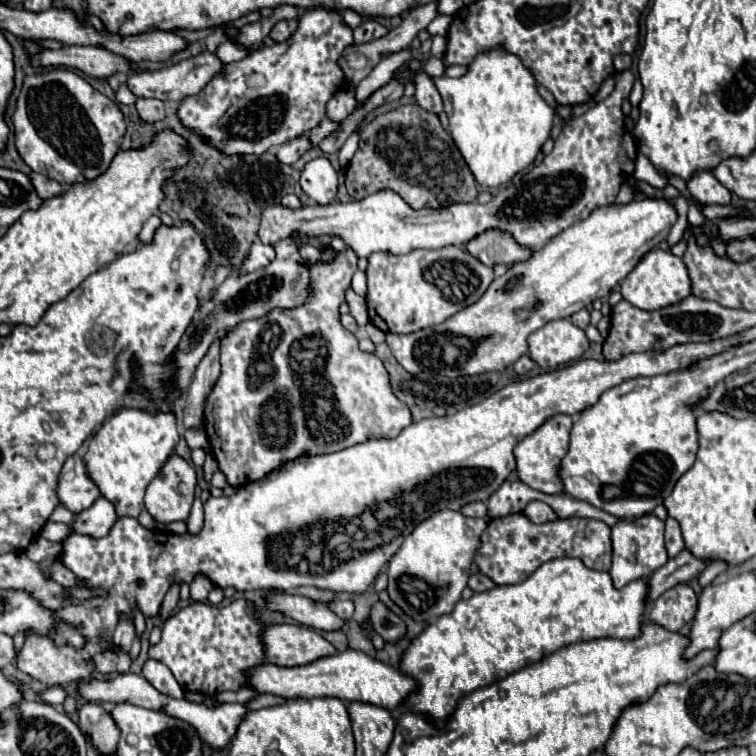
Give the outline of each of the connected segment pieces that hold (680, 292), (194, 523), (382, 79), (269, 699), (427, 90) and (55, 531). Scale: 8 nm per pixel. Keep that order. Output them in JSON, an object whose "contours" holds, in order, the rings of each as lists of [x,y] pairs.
{"contours":[[[[653,250],[633,268],[633,272],[621,282],[621,294],[627,302],[641,310],[659,310],[685,300],[691,294],[691,278],[681,258],[665,250]]],[[[199,498],[193,502],[191,514],[189,514],[189,518],[187,518],[187,524],[189,524],[189,534],[199,532],[199,528],[203,526],[203,502],[201,502]]],[[[403,50],[399,54],[391,54],[387,58],[383,58],[375,68],[373,72],[357,86],[357,106],[363,106],[363,102],[375,92],[379,90],[381,86],[385,86],[393,76],[395,76],[395,70],[403,64],[403,62],[409,62],[411,58],[411,50]]],[[[261,694],[257,696],[253,702],[249,702],[247,706],[251,710],[261,710],[261,708],[271,708],[271,706],[279,706],[279,704],[285,704],[287,698],[283,696],[275,696],[275,694]]],[[[417,68],[417,70],[413,70],[413,82],[415,82],[417,104],[423,110],[439,114],[443,110],[443,104],[441,104],[441,96],[439,96],[439,92],[437,92],[431,76],[423,68]]],[[[47,522],[41,530],[41,536],[51,540],[51,542],[63,542],[69,536],[69,524],[55,524],[55,522]]]]}

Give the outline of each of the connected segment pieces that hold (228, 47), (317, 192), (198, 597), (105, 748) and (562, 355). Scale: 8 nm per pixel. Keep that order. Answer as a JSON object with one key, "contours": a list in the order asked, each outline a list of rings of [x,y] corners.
{"contours":[[[[225,42],[217,48],[217,56],[221,62],[235,62],[235,60],[241,60],[245,54],[249,54],[249,50],[243,50],[243,46],[237,46],[235,42]]],[[[327,158],[309,162],[301,172],[303,192],[317,204],[329,204],[337,198],[337,172]]],[[[197,576],[191,584],[191,600],[193,602],[205,602],[211,588],[213,588],[211,580],[207,580],[205,576]]],[[[85,704],[79,710],[79,728],[91,736],[97,752],[113,752],[119,742],[119,728],[115,728],[111,714],[97,704]]],[[[567,318],[547,322],[529,338],[529,356],[541,368],[557,368],[571,360],[579,360],[589,348],[585,330],[571,324]]]]}

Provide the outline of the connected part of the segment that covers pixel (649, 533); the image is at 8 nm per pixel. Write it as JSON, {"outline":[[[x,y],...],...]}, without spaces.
{"outline":[[[647,514],[643,518],[633,520],[633,522],[619,520],[611,528],[613,566],[611,566],[609,574],[611,574],[611,580],[613,580],[613,586],[615,588],[623,588],[623,586],[627,586],[633,580],[647,578],[655,570],[659,570],[661,566],[667,564],[669,558],[667,558],[665,544],[663,544],[663,530],[665,530],[665,524],[655,514]]]}

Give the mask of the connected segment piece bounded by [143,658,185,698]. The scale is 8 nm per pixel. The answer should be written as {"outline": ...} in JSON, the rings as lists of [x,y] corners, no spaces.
{"outline":[[[147,660],[143,666],[143,678],[147,678],[159,692],[171,696],[171,698],[183,698],[185,692],[181,690],[181,686],[177,684],[177,680],[173,678],[171,670],[165,664],[159,664],[157,660]]]}

